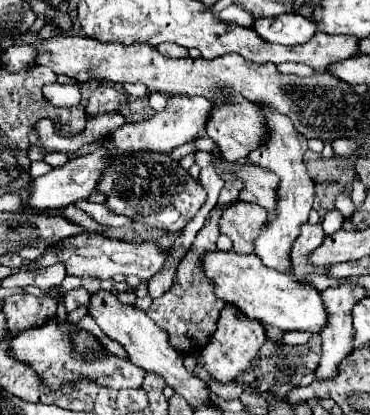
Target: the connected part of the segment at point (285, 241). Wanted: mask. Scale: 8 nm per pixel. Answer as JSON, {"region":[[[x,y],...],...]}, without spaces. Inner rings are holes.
{"region":[[[264,109],[264,111],[266,111],[268,123],[272,125],[274,133],[272,133],[272,137],[268,137],[266,145],[262,145],[256,153],[250,153],[248,161],[262,167],[264,171],[278,175],[280,185],[276,189],[274,213],[262,225],[258,237],[254,239],[254,253],[264,261],[264,265],[268,265],[272,269],[280,269],[284,273],[290,273],[292,267],[288,265],[288,247],[292,247],[298,227],[308,219],[308,213],[310,213],[312,201],[314,201],[314,181],[310,179],[308,171],[306,171],[306,163],[302,159],[308,149],[308,139],[294,129],[294,125],[292,125],[292,121],[288,121],[288,117],[282,117],[280,113],[270,113],[268,109]]]}

